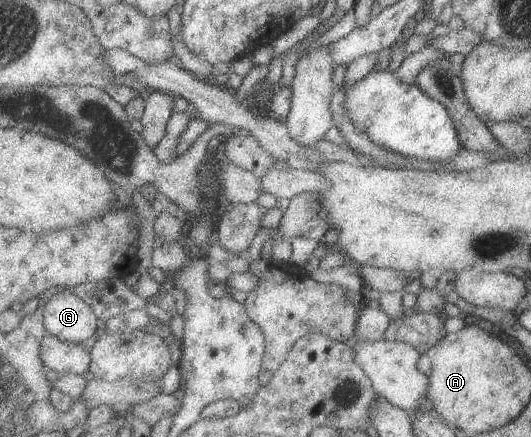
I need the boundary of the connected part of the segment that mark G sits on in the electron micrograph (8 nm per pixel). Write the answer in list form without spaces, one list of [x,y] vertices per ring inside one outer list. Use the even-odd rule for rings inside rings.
[[[71,287],[55,292],[45,308],[45,316],[51,335],[75,344],[84,344],[102,327],[93,306],[77,296]]]

